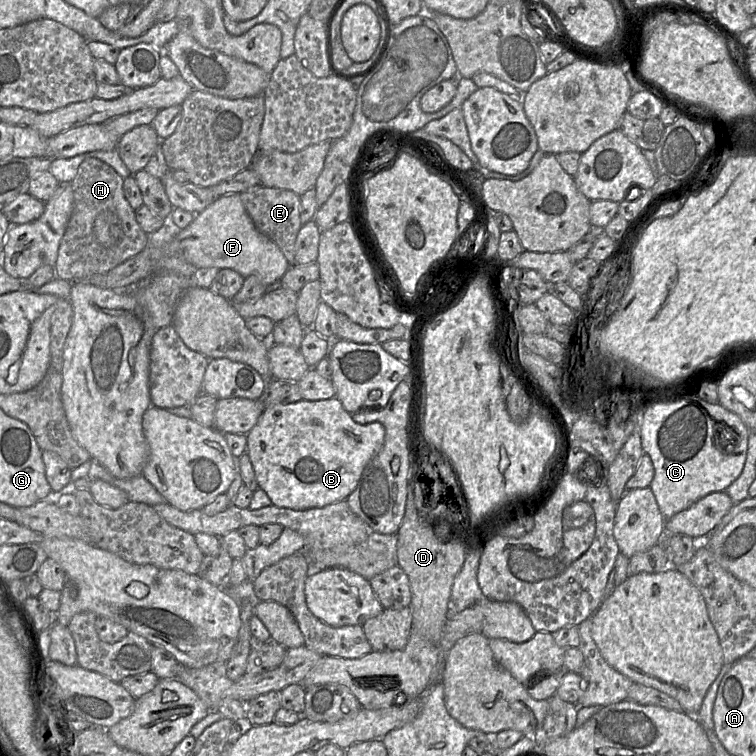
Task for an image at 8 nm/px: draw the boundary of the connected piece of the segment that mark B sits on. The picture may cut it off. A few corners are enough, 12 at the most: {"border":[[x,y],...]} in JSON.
{"border":[[338,398],[267,405],[246,434],[277,507],[355,490],[383,424]]}

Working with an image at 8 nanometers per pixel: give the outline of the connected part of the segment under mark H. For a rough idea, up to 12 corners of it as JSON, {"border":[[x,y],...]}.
{"border":[[86,158],[56,277],[88,282],[142,252],[124,179]]}

